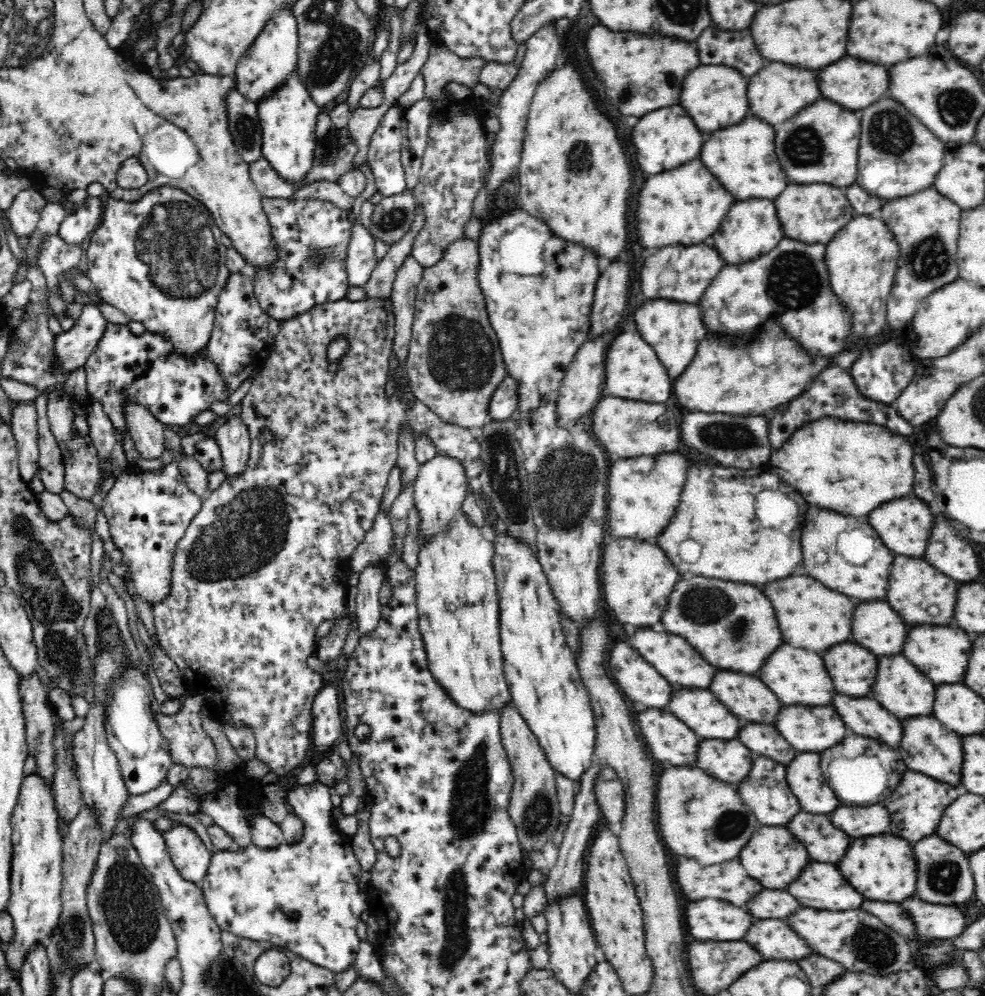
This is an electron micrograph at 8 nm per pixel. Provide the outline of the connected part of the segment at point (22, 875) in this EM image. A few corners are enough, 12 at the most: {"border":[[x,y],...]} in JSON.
{"border":[[36,770],[11,816],[14,942],[47,942],[62,914],[63,838],[55,795]]}

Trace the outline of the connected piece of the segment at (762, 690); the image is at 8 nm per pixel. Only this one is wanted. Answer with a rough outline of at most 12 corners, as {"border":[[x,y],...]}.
{"border":[[718,672],[710,690],[740,718],[776,722],[782,702],[756,676]]}

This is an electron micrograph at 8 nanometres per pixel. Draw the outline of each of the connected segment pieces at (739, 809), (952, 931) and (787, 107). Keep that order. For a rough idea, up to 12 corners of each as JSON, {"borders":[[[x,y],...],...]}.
{"borders":[[[700,768],[658,780],[658,830],[702,864],[738,858],[762,826]],[[920,898],[902,906],[912,912],[922,939],[954,939],[966,926],[962,906]],[[770,62],[748,86],[750,112],[774,124],[820,94],[814,70]]]}

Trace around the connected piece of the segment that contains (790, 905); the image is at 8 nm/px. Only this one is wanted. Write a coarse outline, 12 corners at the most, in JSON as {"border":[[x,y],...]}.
{"border":[[762,890],[748,902],[756,918],[788,918],[800,902],[784,890]]}

